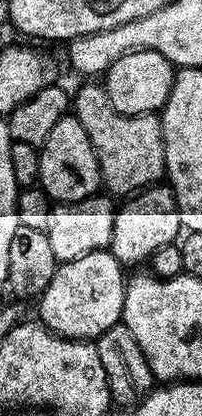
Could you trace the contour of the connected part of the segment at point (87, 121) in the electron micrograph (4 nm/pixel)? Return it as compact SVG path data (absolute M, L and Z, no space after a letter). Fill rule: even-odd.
M104 85L85 86L71 98L72 113L83 124L97 153L101 181L110 195L132 196L166 177L165 145L160 117L152 114L120 114L115 112Z

